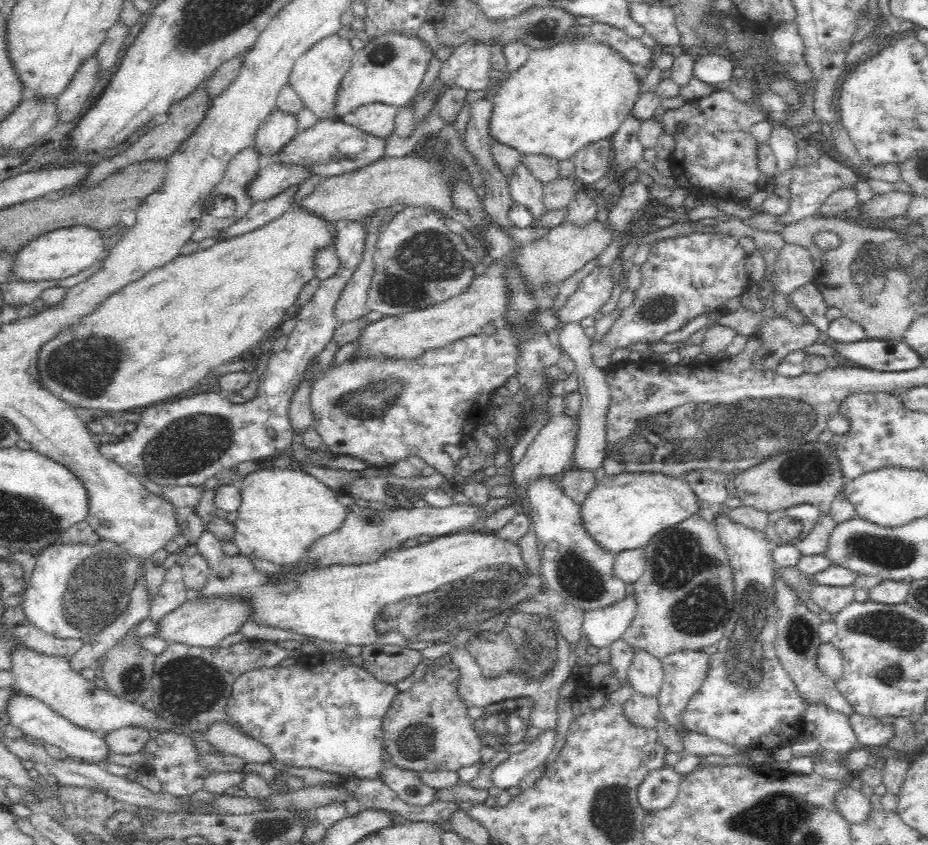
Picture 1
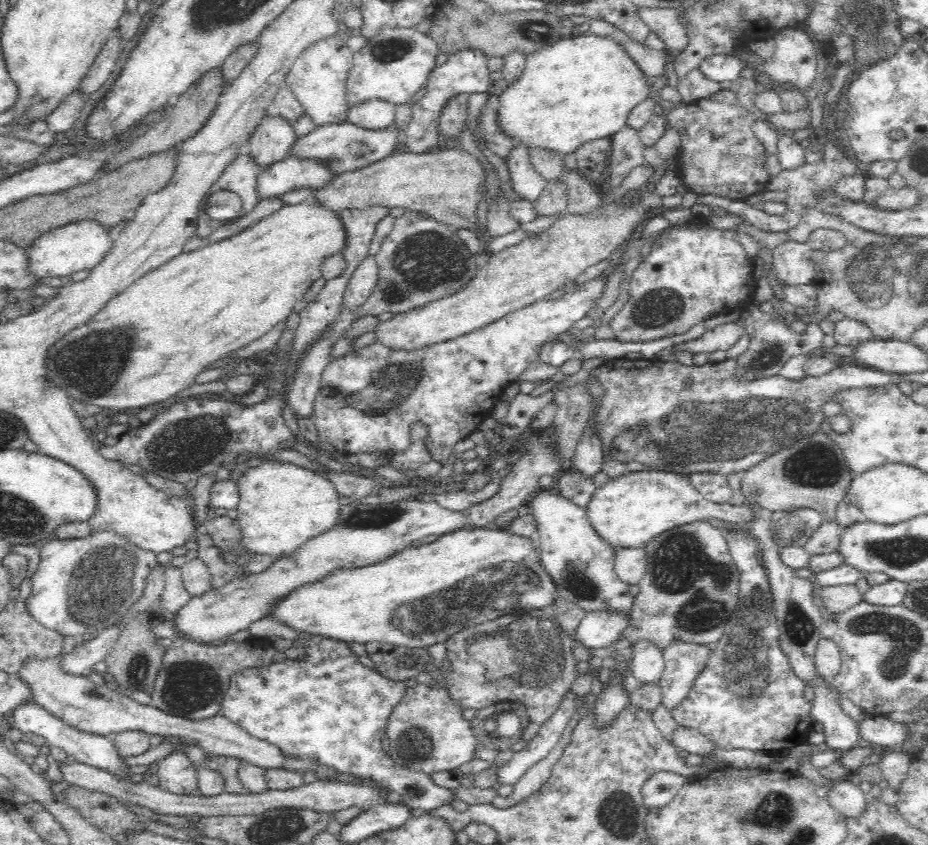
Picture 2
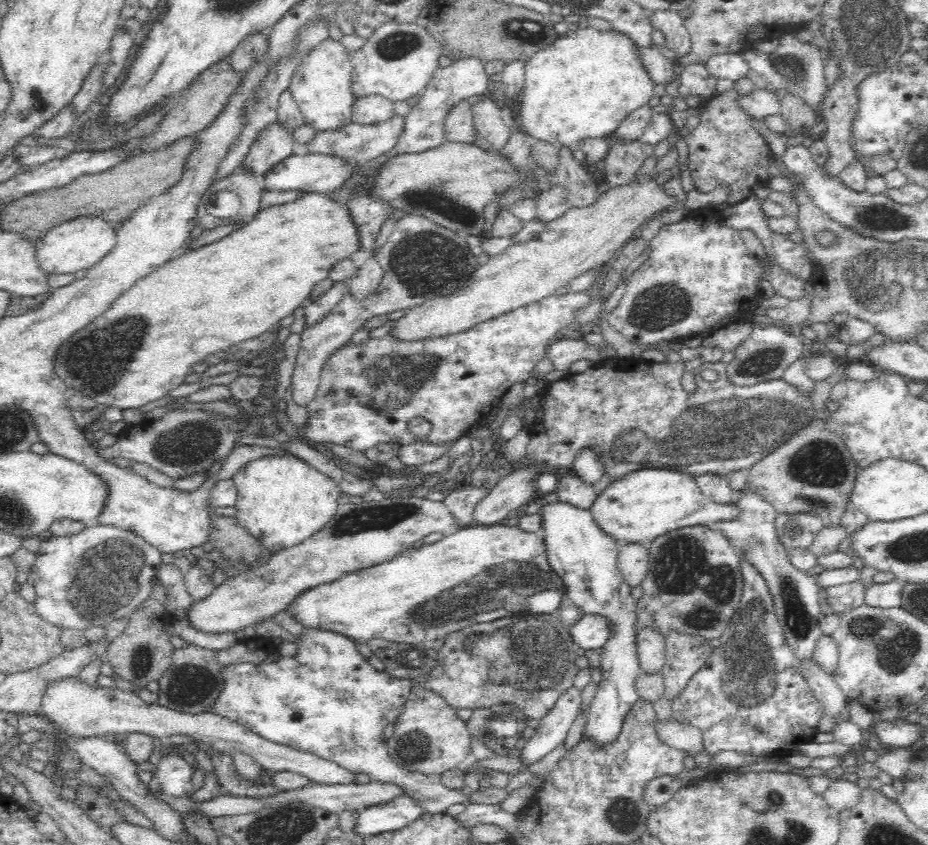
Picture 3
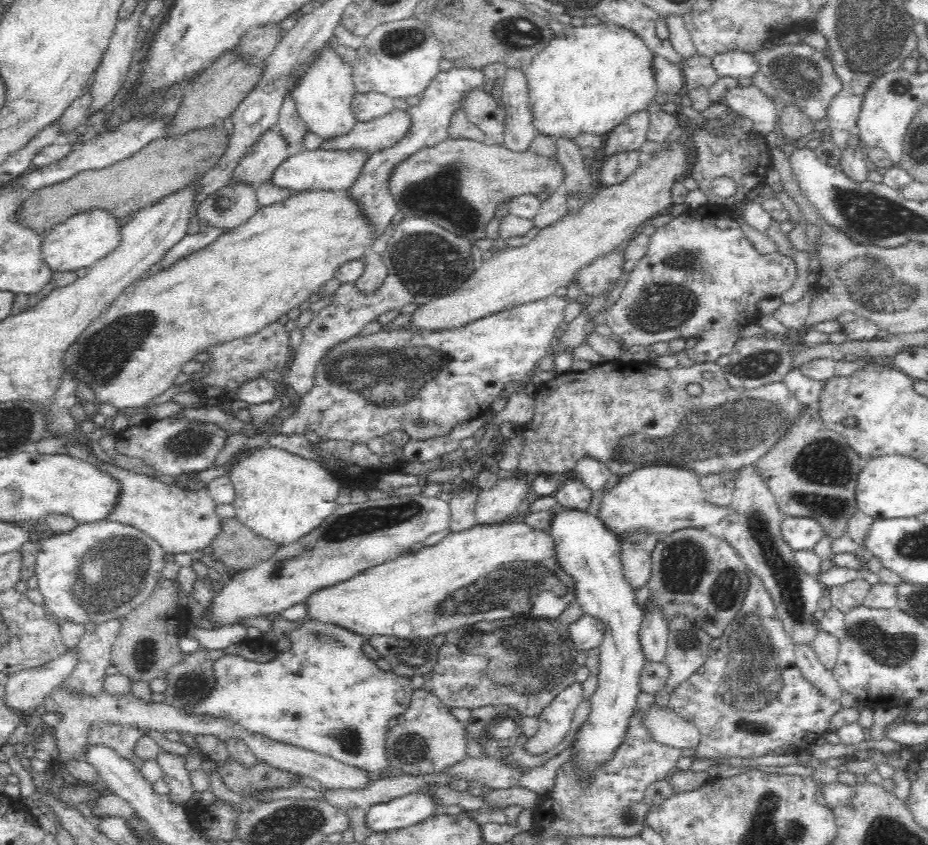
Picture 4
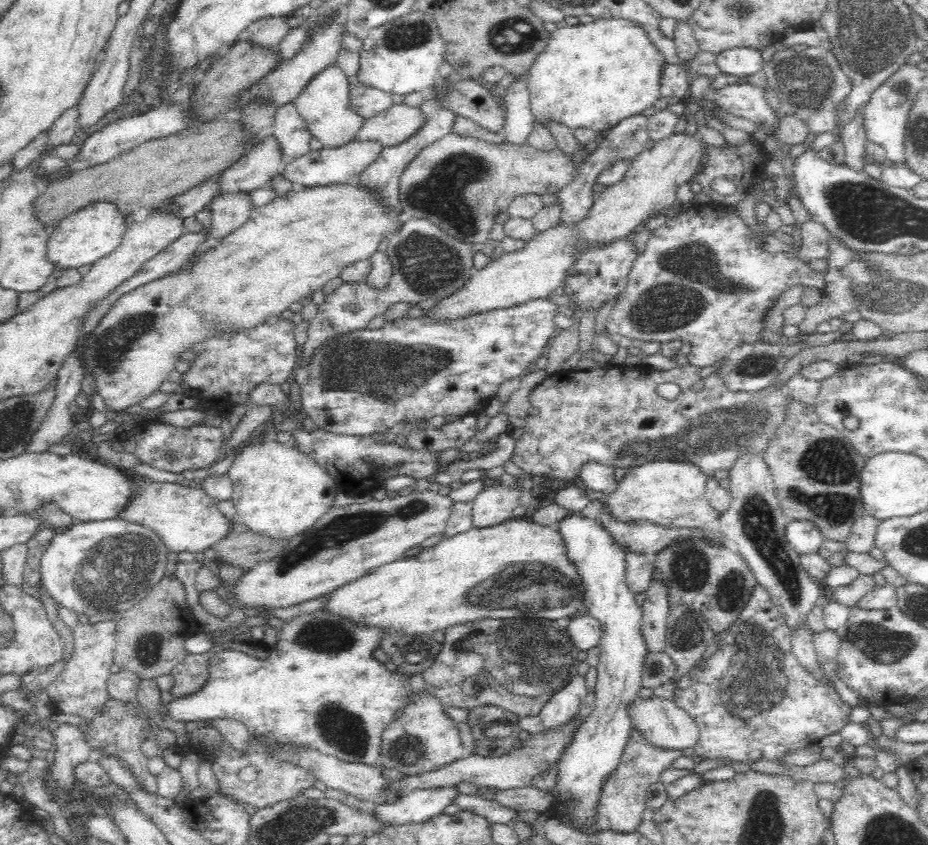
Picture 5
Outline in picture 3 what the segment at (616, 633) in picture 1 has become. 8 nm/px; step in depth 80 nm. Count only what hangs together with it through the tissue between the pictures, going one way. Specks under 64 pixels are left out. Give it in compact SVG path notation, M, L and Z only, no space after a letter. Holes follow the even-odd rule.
M585 614L568 630L572 641L582 650L600 648L609 637L609 626L600 615Z

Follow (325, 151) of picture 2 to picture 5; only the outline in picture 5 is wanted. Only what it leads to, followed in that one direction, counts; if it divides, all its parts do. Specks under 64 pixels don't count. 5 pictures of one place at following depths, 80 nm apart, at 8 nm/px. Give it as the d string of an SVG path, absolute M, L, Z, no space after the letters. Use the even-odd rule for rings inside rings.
M407 101L392 103L385 111L365 119L354 139L376 139L384 147L398 146L418 134L428 124L426 120L428 115L422 107L412 106Z

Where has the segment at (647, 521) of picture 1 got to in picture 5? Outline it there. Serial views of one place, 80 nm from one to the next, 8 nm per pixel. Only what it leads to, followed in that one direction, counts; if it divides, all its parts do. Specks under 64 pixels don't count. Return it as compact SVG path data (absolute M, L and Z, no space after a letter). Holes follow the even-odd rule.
M658 459L643 462L626 472L618 490L604 498L604 503L618 519L624 521L644 519L668 527L704 527L720 516L705 497L707 478L694 461Z

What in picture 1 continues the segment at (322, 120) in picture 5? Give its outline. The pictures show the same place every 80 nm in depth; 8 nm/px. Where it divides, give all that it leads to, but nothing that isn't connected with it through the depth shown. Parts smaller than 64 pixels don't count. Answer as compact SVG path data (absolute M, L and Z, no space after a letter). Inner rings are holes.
M333 34L332 36L322 38L321 41L311 46L293 64L288 84L296 91L305 108L319 121L342 120L342 118L339 118L336 110L338 90L340 90L340 81L350 68L354 53L355 51L350 46L348 39L344 39L338 34Z

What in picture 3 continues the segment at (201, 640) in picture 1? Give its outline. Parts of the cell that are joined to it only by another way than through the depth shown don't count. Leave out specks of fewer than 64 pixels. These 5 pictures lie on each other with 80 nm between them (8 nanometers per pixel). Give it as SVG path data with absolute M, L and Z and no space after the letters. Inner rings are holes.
M414 493L409 497L383 498L379 502L365 502L358 504L340 503L334 516L320 529L305 538L297 545L289 546L269 556L268 562L250 570L239 569L239 574L226 578L218 584L214 592L202 602L193 602L185 612L190 623L196 628L208 632L222 632L238 630L246 626L254 626L266 619L282 619L286 608L296 601L302 594L320 585L336 582L358 570L376 566L392 560L406 549L412 548L414 542L423 540L432 532L446 533L454 529L456 521L443 501L428 500L423 494Z

